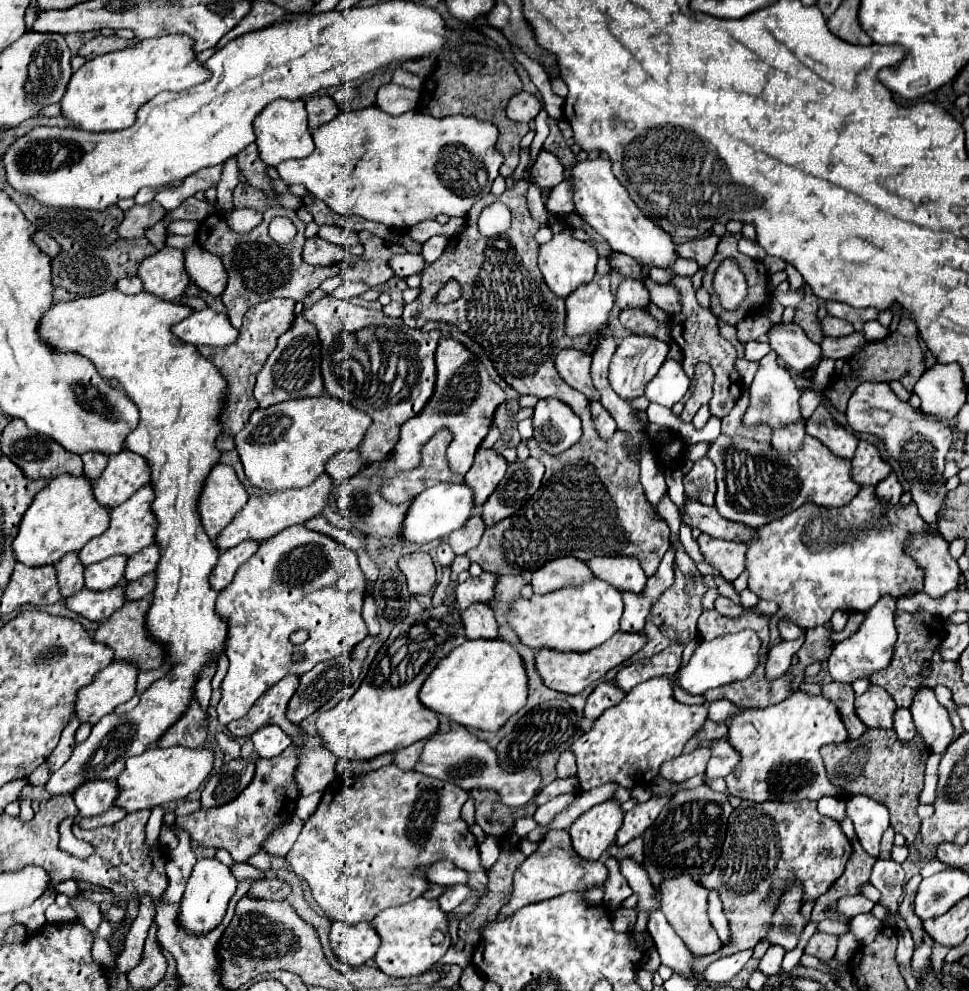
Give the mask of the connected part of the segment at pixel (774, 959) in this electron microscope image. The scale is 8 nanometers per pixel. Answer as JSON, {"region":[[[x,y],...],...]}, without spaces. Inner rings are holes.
{"region":[[[772,945],[772,947],[766,951],[766,955],[762,957],[758,969],[760,969],[762,973],[766,973],[766,975],[776,975],[776,973],[780,971],[782,959],[784,959],[784,949],[780,949],[780,947],[774,949],[774,945]]]}

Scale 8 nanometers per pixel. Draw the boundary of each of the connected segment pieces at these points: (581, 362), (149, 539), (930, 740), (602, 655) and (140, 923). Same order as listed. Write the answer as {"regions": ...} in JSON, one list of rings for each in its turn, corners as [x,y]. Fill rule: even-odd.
{"regions":[[[[562,349],[556,357],[556,369],[558,369],[560,377],[570,387],[584,393],[588,397],[588,401],[594,401],[594,399],[600,399],[600,393],[592,385],[590,363],[592,363],[592,355],[578,351],[578,349]]],[[[148,483],[148,485],[140,487],[128,501],[114,507],[110,511],[110,527],[96,539],[90,539],[80,549],[80,561],[84,565],[92,565],[92,563],[98,563],[110,555],[118,555],[118,553],[130,557],[130,555],[138,553],[140,549],[152,545],[156,539],[156,515],[152,515],[152,499],[154,499],[154,491]]],[[[920,687],[912,701],[912,719],[916,731],[934,753],[944,753],[952,743],[952,721],[948,709],[942,707],[930,687]]],[[[618,631],[612,639],[608,639],[608,643],[602,643],[600,647],[588,651],[588,655],[556,655],[556,651],[536,651],[536,669],[542,677],[542,681],[556,691],[562,693],[580,693],[582,689],[586,689],[588,685],[592,685],[596,679],[600,679],[608,669],[624,663],[626,659],[630,659],[632,655],[636,655],[644,643],[648,639],[644,639],[644,633],[626,633],[626,631]]],[[[146,895],[142,899],[142,903],[140,903],[138,917],[132,923],[126,936],[124,952],[116,959],[116,969],[120,973],[127,974],[128,971],[132,970],[140,962],[144,942],[154,915],[155,909],[152,899],[148,899],[148,895]]]]}

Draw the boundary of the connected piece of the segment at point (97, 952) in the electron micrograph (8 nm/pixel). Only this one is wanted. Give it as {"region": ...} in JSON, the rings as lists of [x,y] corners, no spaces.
{"region":[[[94,937],[92,956],[103,967],[115,967],[115,957],[111,955],[109,942],[100,937]]]}

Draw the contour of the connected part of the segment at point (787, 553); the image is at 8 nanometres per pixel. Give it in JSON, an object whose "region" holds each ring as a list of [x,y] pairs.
{"region":[[[862,487],[860,493],[844,507],[818,507],[804,503],[796,511],[776,519],[758,531],[758,539],[748,543],[746,569],[750,573],[748,589],[760,599],[772,599],[780,605],[782,617],[804,627],[814,629],[830,621],[836,609],[840,611],[868,611],[882,595],[900,597],[908,591],[922,591],[924,571],[910,559],[906,543],[924,533],[930,525],[920,519],[914,503],[892,505],[876,497],[874,487]]]}

